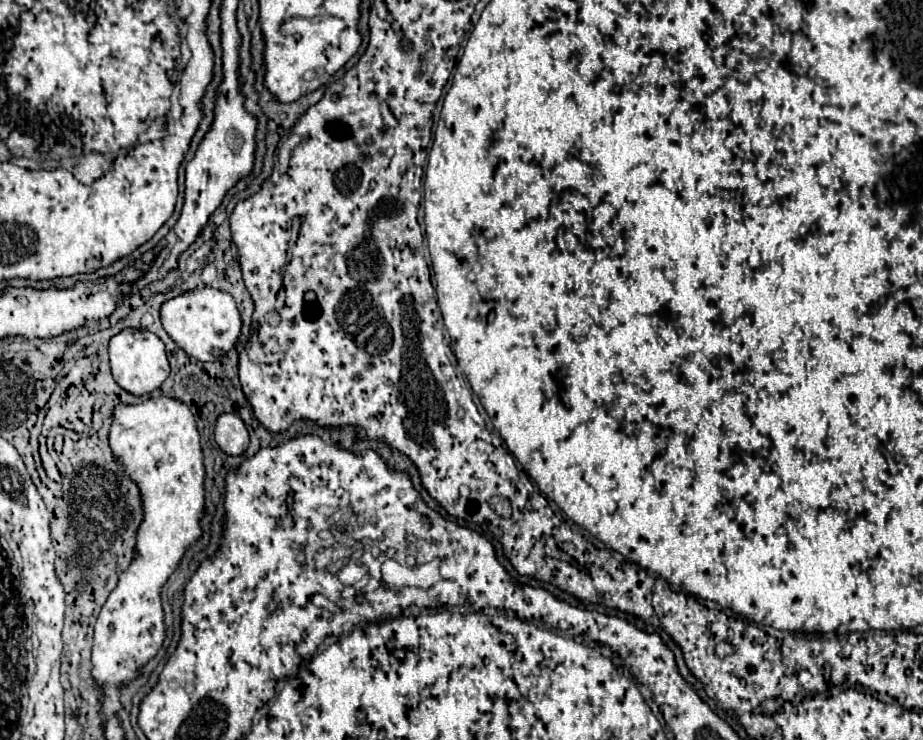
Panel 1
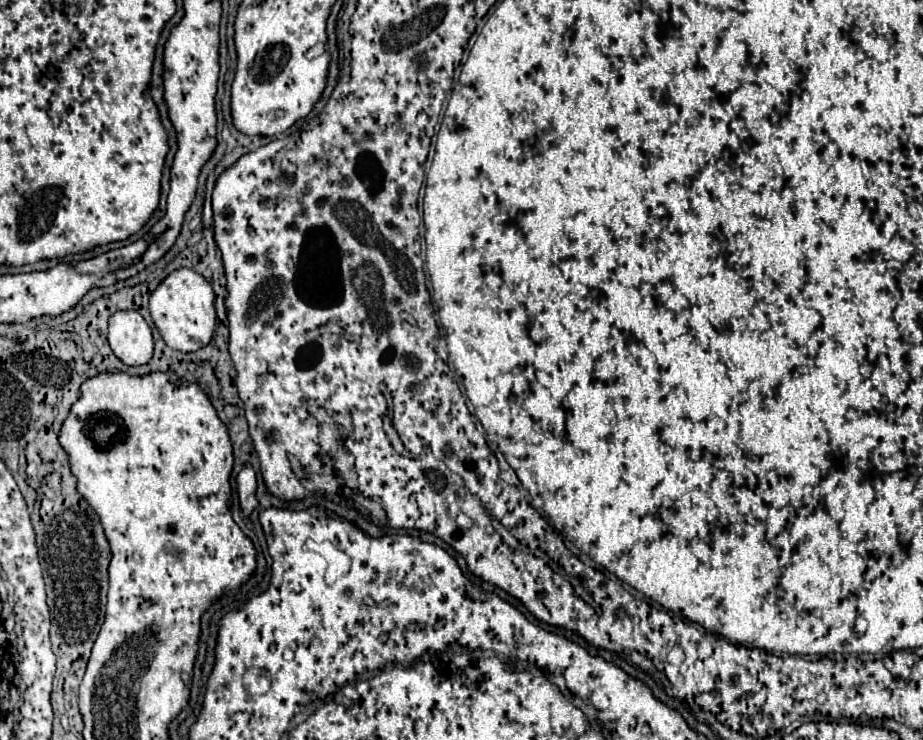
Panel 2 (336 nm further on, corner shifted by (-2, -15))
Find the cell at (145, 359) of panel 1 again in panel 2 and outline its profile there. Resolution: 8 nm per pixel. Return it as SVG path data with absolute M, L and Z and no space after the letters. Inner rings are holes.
M118 310L108 320L108 342L114 354L128 366L146 364L152 358L154 340L146 320L136 310Z

